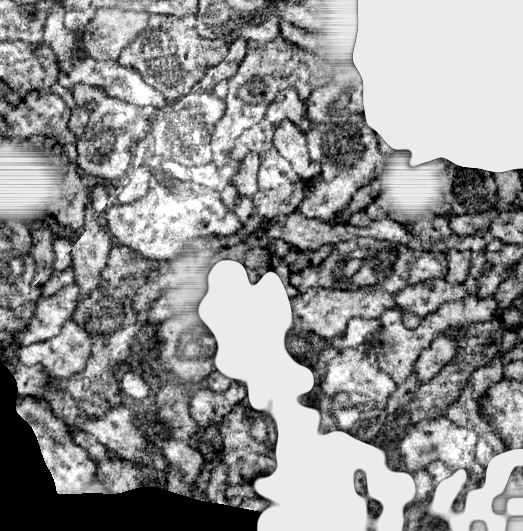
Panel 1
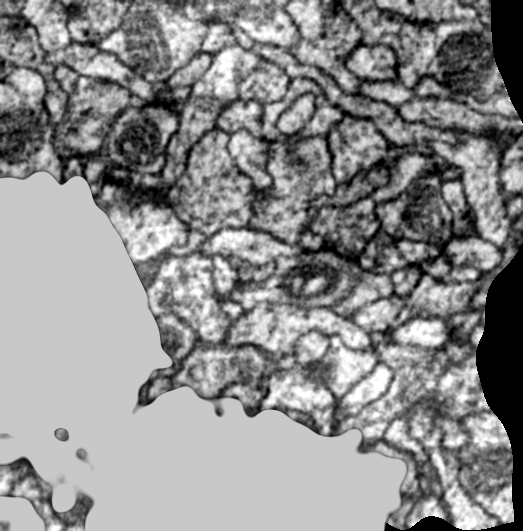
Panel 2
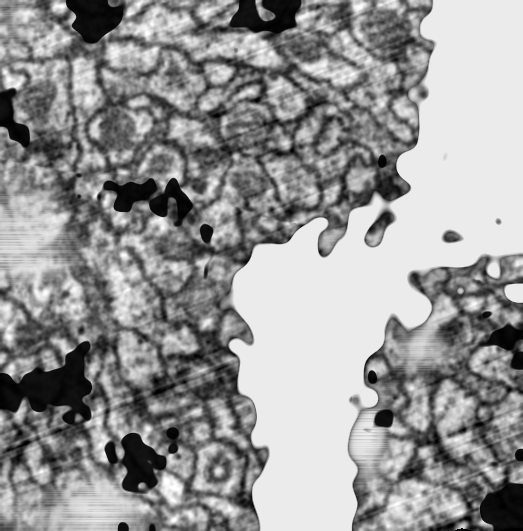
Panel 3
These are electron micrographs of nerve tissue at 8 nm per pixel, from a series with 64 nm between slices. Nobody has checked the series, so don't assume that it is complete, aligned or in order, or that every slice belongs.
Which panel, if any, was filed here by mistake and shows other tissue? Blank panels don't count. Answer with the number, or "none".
none

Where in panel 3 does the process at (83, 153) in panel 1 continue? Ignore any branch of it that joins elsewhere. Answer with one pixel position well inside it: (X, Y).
(120, 132)

